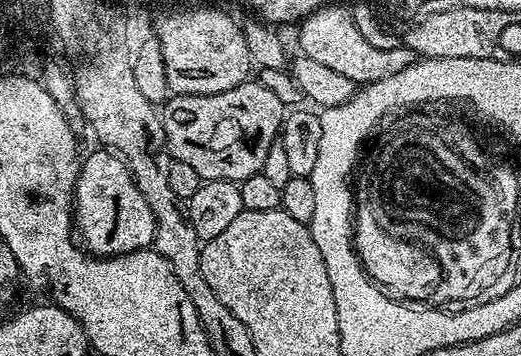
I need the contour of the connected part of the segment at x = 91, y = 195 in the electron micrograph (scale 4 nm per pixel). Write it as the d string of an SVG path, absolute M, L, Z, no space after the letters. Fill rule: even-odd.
M110 150L98 151L88 156L86 153L82 157L79 177L75 183L73 228L82 247L97 256L124 256L142 248L151 248L155 243L155 219L153 210L149 210L149 202L145 202L145 194L141 194L122 156Z

